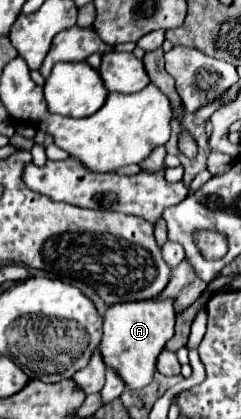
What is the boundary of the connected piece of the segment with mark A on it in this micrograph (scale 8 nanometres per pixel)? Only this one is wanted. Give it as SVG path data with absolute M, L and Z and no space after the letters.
M143 299L111 305L103 321L101 355L105 365L115 367L123 377L127 389L143 389L153 381L157 355L163 351L165 343L171 339L175 325L175 299Z

